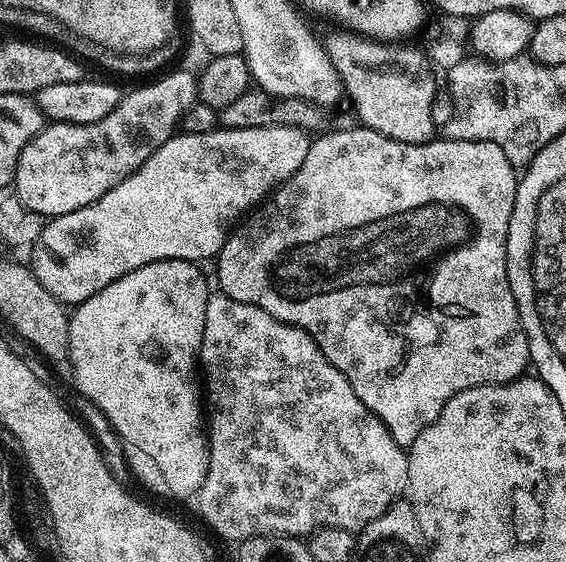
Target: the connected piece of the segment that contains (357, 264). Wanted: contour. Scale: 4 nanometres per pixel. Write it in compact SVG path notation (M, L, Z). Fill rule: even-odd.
M354 124L351 130L334 130L331 134L322 134L319 138L315 137L308 148L308 156L304 156L304 164L300 164L300 168L296 168L296 172L292 172L290 179L273 191L245 221L235 225L234 229L230 231L230 235L227 236L224 248L218 253L216 259L216 265L218 265L217 289L221 293L227 294L232 300L240 300L244 304L252 304L253 306L264 308L264 312L276 316L276 320L289 322L291 326L299 326L301 330L308 332L312 336L314 343L320 348L320 352L324 352L327 360L345 376L348 384L352 384L352 392L356 392L356 396L360 396L363 404L388 428L392 440L396 440L396 444L400 444L403 448L411 446L416 440L416 436L420 436L420 432L424 432L424 428L428 428L428 424L432 424L436 420L436 416L440 416L444 404L448 404L448 400L452 400L452 396L456 396L456 392L464 392L468 388L476 388L477 386L495 386L505 382L514 382L518 378L523 377L531 365L528 340L518 315L516 300L512 296L512 288L508 280L508 268L506 267L508 228L510 227L510 217L512 216L512 208L514 207L516 192L518 191L519 175L516 173L516 167L508 160L508 156L504 156L501 148L491 142L469 142L468 140L452 140L451 138L441 140L442 142L438 141L431 140L420 144L408 144L400 140L392 140L375 130L367 130L361 124Z

